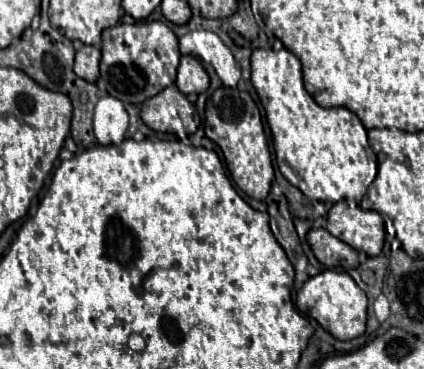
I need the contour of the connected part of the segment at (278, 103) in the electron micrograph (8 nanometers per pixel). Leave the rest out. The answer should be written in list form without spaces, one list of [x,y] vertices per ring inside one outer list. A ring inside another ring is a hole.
[[[255,49],[251,55],[251,81],[265,107],[273,133],[275,159],[283,177],[309,199],[359,205],[378,172],[367,130],[359,118],[345,107],[317,105],[305,91],[301,61],[287,49]]]

